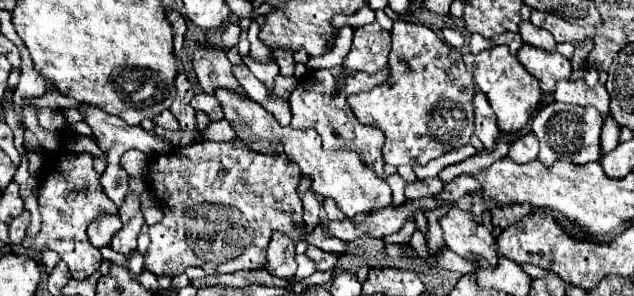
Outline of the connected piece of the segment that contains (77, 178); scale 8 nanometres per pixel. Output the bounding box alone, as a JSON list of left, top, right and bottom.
[28,148,116,280]

